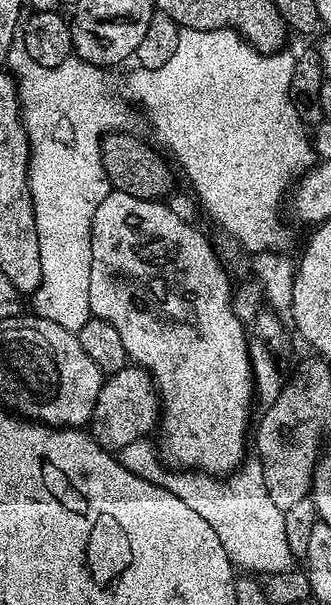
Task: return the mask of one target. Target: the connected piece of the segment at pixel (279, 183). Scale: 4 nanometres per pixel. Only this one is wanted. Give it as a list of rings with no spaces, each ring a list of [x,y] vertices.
[[[185,30],[178,36],[174,56],[157,70],[136,68],[128,78],[128,90],[144,105],[144,114],[156,129],[156,138],[168,146],[192,181],[203,213],[209,214],[230,237],[251,252],[275,251],[288,242],[288,230],[280,223],[280,201],[285,201],[298,176],[313,165],[314,146],[303,134],[290,96],[296,58],[285,52],[255,50],[236,31]]]

